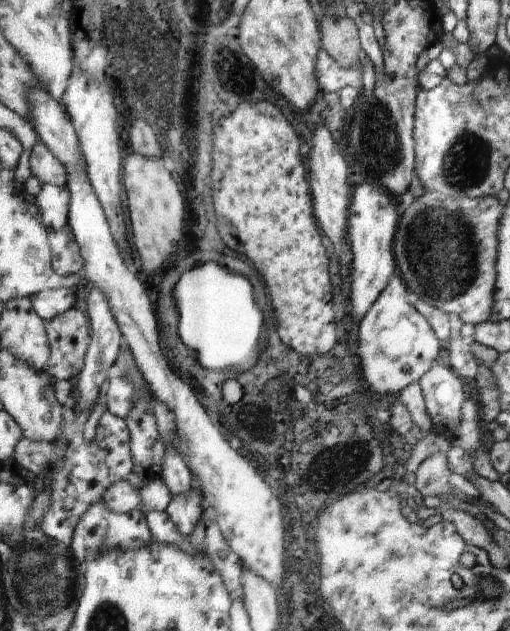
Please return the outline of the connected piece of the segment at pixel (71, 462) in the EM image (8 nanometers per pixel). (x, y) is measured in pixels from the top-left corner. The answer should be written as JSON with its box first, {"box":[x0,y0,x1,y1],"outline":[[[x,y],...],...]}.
{"box":[39,407,133,547],"outline":[[[63,407],[62,417],[61,436],[54,444],[56,455],[50,467],[53,468],[52,481],[50,481],[52,483],[52,503],[47,513],[44,514],[39,532],[40,534],[44,534],[45,537],[63,543],[66,547],[70,547],[76,524],[80,521],[80,518],[86,513],[86,510],[92,503],[95,504],[101,501],[101,497],[110,486],[118,482],[128,482],[128,478],[132,473],[133,461],[129,429],[125,420],[121,417],[112,415],[108,410],[104,411],[98,421],[98,441],[94,439],[94,441],[90,442],[84,440],[82,436],[83,430],[77,424],[77,417],[73,409]]]}

